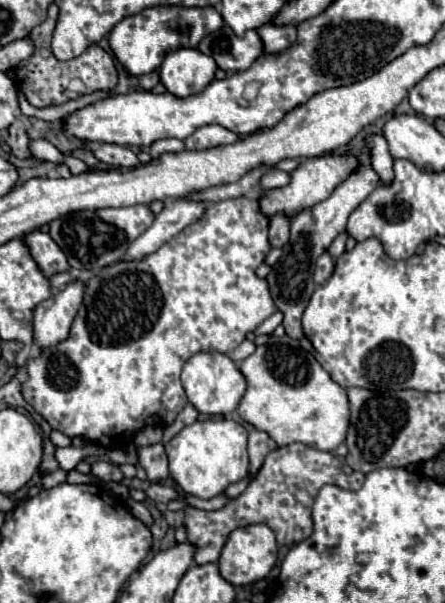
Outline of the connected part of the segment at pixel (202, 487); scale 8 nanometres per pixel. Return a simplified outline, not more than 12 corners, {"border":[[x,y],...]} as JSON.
{"border":[[205,419],[167,445],[189,495],[213,499],[249,469],[247,429]]}

